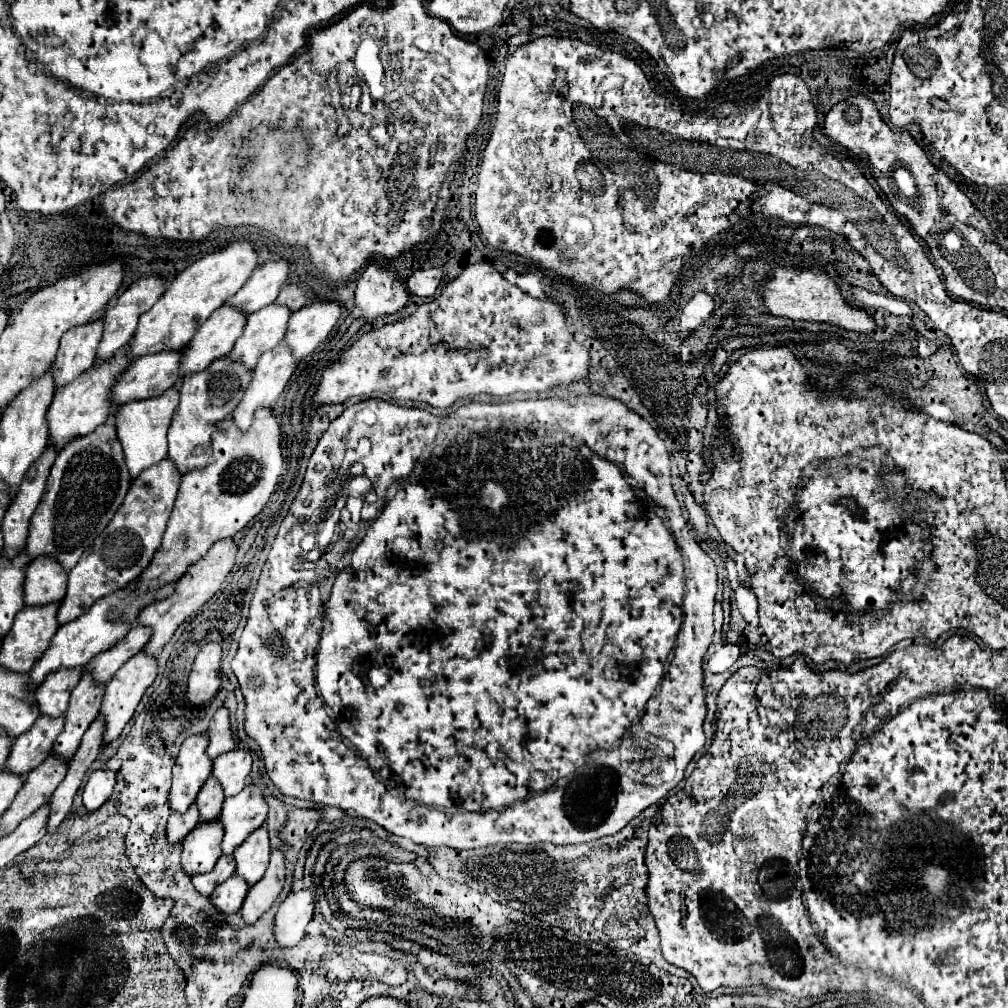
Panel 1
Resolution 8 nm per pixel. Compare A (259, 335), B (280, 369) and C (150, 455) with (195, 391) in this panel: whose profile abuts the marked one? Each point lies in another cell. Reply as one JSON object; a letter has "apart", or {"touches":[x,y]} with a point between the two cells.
{"A":{"touches":[240,362]},"B":{"touches":[244,391]},"C":{"touches":[171,420]}}

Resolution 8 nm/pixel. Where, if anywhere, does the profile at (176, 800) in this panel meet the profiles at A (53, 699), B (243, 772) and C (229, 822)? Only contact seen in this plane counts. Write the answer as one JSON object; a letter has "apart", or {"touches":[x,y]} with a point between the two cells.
{"A":"apart","B":{"touches":[212,766]},"C":"apart"}

